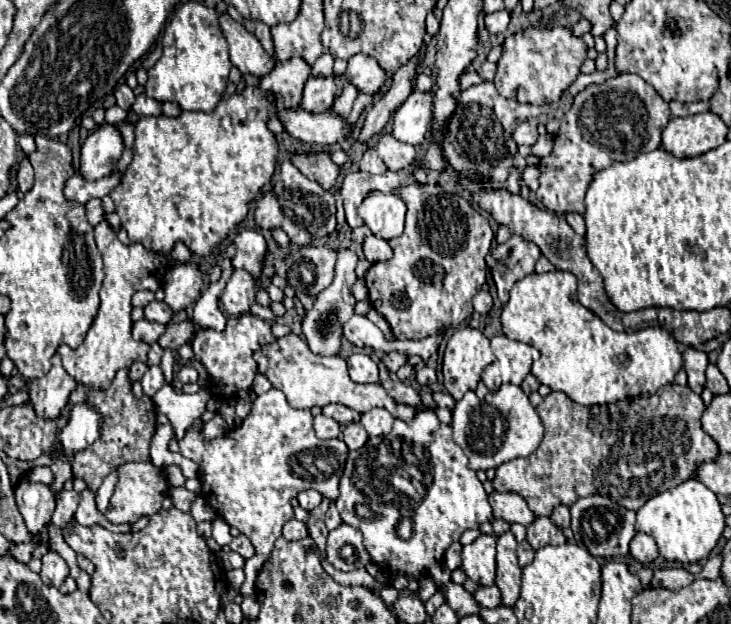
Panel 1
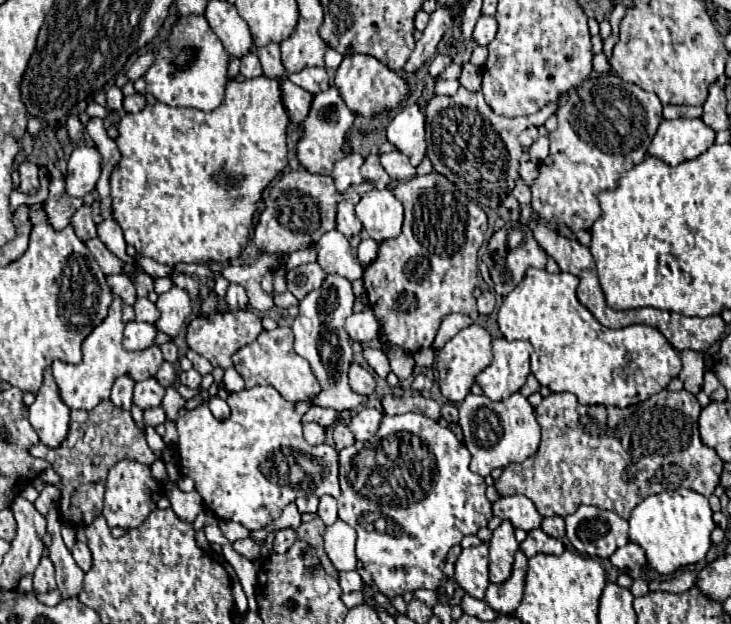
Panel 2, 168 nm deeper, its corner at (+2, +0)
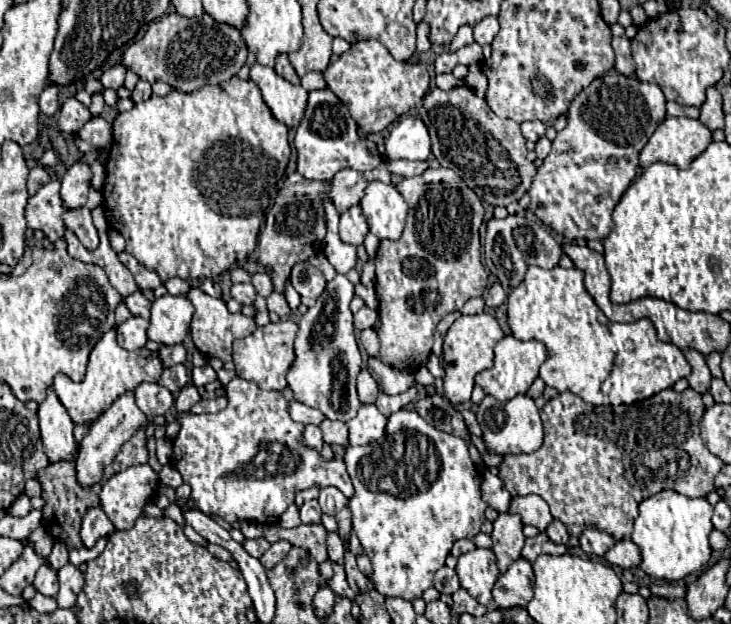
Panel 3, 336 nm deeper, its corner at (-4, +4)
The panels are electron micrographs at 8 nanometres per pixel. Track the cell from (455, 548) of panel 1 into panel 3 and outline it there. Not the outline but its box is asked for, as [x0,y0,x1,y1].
[450,539,476,558]

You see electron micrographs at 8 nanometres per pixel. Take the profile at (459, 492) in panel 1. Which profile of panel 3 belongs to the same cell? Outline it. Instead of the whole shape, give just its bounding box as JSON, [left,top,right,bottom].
[344,410,488,598]

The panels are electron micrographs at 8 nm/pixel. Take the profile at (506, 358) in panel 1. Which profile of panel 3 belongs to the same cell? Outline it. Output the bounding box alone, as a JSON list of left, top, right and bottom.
[476,336,548,402]

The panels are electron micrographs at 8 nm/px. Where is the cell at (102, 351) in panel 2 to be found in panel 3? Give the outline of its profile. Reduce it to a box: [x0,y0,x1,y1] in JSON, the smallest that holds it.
[54,326,164,424]

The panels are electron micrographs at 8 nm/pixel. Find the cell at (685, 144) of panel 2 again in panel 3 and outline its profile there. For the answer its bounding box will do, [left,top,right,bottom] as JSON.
[640,116,712,168]

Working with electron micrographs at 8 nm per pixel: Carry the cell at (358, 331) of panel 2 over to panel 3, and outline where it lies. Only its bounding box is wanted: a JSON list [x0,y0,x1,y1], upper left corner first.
[354,306,378,330]

